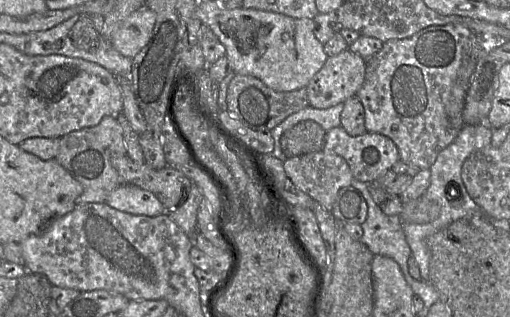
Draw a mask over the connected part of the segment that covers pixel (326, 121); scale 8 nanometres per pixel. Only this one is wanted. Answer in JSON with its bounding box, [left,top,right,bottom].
[270,103,344,163]

